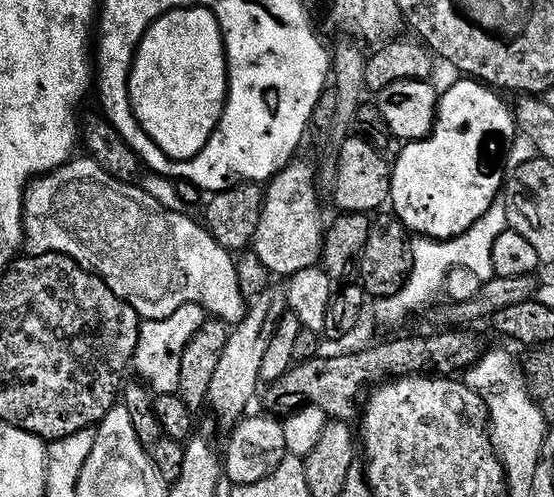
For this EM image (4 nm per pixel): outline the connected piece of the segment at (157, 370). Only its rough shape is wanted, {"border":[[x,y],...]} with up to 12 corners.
{"border":[[198,303],[142,322],[132,370],[157,395],[179,392],[183,353],[207,322]]}

